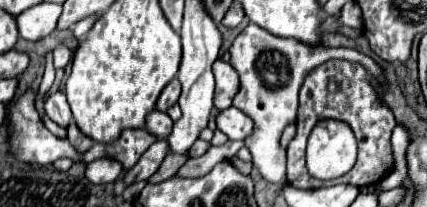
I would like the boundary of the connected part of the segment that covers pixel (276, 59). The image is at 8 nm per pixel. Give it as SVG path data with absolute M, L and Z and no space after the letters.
M249 24L231 44L231 66L239 72L241 88L233 98L233 106L245 112L253 120L253 132L245 138L245 146L253 156L253 166L261 172L261 176L271 182L285 186L285 150L279 146L279 138L289 124L297 120L297 106L299 106L299 90L305 76L317 68L319 64L331 58L345 58L351 62L359 62L365 70L385 88L387 78L385 70L369 56L353 50L353 48L327 48L327 46L309 46L305 42L293 38L279 38L269 34L257 24Z

